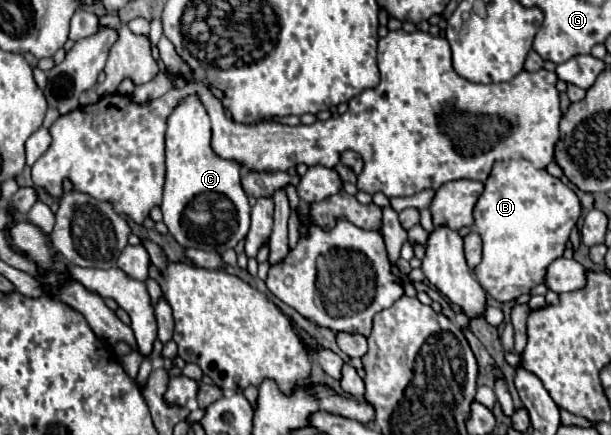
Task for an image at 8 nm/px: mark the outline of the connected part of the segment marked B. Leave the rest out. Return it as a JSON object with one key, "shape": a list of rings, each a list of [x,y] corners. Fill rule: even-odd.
{"shape":[[[523,158],[495,162],[485,182],[485,190],[475,204],[473,210],[475,222],[471,226],[471,230],[475,230],[483,238],[483,258],[473,268],[481,288],[487,294],[491,294],[497,302],[513,302],[521,294],[529,294],[531,288],[535,288],[537,284],[543,284],[547,266],[555,258],[563,256],[565,244],[569,240],[569,232],[577,224],[579,214],[581,214],[581,204],[575,192],[569,186],[565,186],[559,178],[553,178],[547,170],[539,170]]]}

